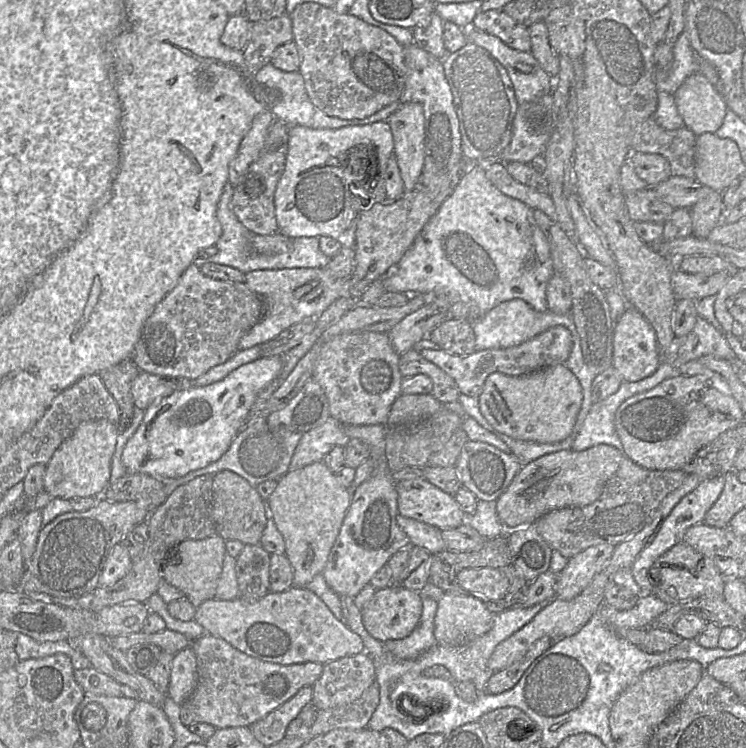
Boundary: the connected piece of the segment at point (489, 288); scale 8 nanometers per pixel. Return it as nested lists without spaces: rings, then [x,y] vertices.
[[[465,162],[470,165],[452,194],[427,221],[399,262],[382,277],[385,291],[449,296],[454,302],[476,304],[481,317],[512,299],[522,299],[538,312],[548,310],[546,289],[555,270],[549,242],[534,219],[533,209],[496,188],[487,178],[484,165]]]

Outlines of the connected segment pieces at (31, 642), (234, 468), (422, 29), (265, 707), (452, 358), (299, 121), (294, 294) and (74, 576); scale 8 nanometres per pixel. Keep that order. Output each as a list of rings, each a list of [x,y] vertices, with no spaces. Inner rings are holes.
[[[18,633],[14,651],[20,661],[65,654],[71,659],[74,669],[91,667],[90,661],[68,640],[39,642],[27,635]]]
[[[254,413],[246,420],[246,424],[233,439],[230,447],[220,459],[205,468],[166,481],[166,496],[168,497],[176,488],[196,477],[201,477],[206,474],[214,475],[221,471],[234,472],[246,479],[254,487],[267,480],[278,480],[289,471],[290,462],[302,436],[303,433],[301,432],[293,432],[283,427],[271,428],[265,417],[258,417],[257,413]]]
[[[434,12],[428,24],[420,24],[412,29],[413,43],[439,60],[443,60],[447,55],[447,50],[443,42],[444,22],[445,21]]]
[[[205,633],[190,646],[197,661],[197,685],[192,695],[180,705],[181,722],[189,727],[207,723],[217,729],[250,727],[294,697],[306,686],[313,686],[323,673],[323,664],[305,662],[282,665],[266,662],[239,651],[224,639]]]
[[[557,325],[520,345],[509,348],[477,350],[468,356],[432,349],[423,349],[419,353],[424,359],[432,362],[453,378],[461,393],[478,398],[490,374],[502,373],[507,376],[521,376],[554,365],[565,365],[571,349],[571,331],[563,325]]]
[[[268,63],[255,75],[255,81],[270,90],[277,90],[280,93],[280,99],[268,108],[276,119],[282,120],[289,125],[299,125],[312,129],[337,129],[351,125],[366,125],[387,120],[392,113],[401,107],[401,103],[398,100],[367,118],[346,120],[328,116],[311,102],[305,88],[303,76],[299,70],[295,72],[285,72],[273,66],[272,63]]]
[[[290,268],[279,270],[255,270],[245,274],[245,284],[259,295],[265,304],[262,318],[240,339],[238,350],[246,350],[272,340],[282,331],[304,319],[315,319],[325,311],[335,300],[350,296],[351,276],[336,277],[328,268]]]
[[[98,497],[97,503],[86,511],[68,512],[57,516],[53,521],[40,529],[36,550],[32,558],[25,564],[21,582],[15,589],[2,587],[1,590],[20,590],[23,593],[45,593],[54,597],[77,598],[96,587],[104,569],[111,549],[119,544],[125,535],[136,525],[146,522],[152,512],[136,501],[111,502]]]

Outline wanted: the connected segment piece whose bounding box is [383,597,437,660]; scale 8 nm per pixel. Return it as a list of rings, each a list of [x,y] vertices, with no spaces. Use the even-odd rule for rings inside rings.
[[[429,597],[422,598],[422,613],[418,625],[405,638],[389,640],[384,643],[387,654],[398,660],[411,660],[436,645],[434,618],[437,602]]]

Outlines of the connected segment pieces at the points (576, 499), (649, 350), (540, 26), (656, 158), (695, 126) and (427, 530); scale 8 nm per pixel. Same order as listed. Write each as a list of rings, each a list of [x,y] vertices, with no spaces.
[[[598,444],[583,451],[568,449],[541,456],[523,465],[506,491],[495,501],[497,517],[509,531],[534,524],[553,510],[592,504],[616,473],[624,456],[622,451],[608,444]]]
[[[628,306],[615,323],[612,366],[624,382],[636,382],[652,375],[661,362],[654,328],[640,311]]]
[[[544,20],[532,24],[528,30],[531,38],[531,53],[545,72],[553,78],[556,77],[560,69],[559,56],[550,45]]]
[[[631,152],[628,156],[636,174],[649,187],[653,187],[671,177],[668,160],[659,154]]]
[[[700,71],[687,77],[674,97],[684,125],[696,136],[714,133],[721,127],[728,110],[727,104]]]
[[[398,514],[397,523],[408,536],[411,546],[422,547],[431,555],[446,549],[441,529]]]

